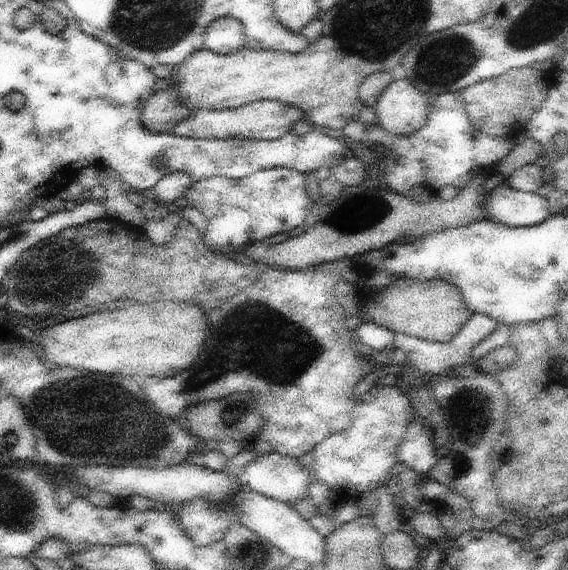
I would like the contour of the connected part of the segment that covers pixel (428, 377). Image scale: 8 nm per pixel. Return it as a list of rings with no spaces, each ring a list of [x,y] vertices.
[[[475,313],[469,322],[463,326],[463,330],[453,337],[453,340],[443,343],[441,341],[433,342],[407,334],[403,332],[393,332],[395,338],[393,340],[394,347],[402,349],[406,354],[406,361],[402,365],[403,370],[399,372],[397,377],[397,385],[403,390],[403,394],[409,394],[415,388],[421,388],[423,384],[431,382],[435,376],[451,377],[451,372],[455,368],[461,368],[465,364],[469,364],[473,350],[485,340],[490,334],[493,334],[500,325],[497,320],[489,318],[483,313]]]

